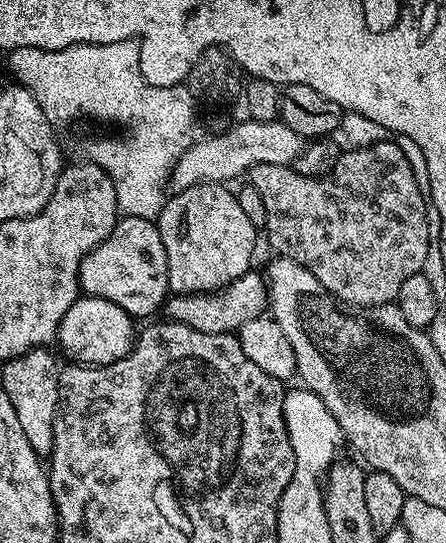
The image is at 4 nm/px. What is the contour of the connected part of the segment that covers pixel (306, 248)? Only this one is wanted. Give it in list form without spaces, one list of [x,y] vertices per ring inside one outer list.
[[[385,141],[372,144],[369,147],[345,150],[332,171],[324,178],[312,179],[300,176],[292,165],[254,165],[250,172],[250,185],[254,189],[258,189],[263,203],[266,204],[266,232],[268,231],[268,239],[272,242],[273,249],[283,258],[293,259],[298,265],[310,269],[310,273],[314,273],[314,277],[318,277],[320,284],[334,298],[355,307],[377,307],[378,305],[395,303],[398,297],[398,289],[402,289],[406,277],[421,274],[423,261],[426,259],[429,246],[428,215],[430,207],[426,202],[425,188],[418,185],[418,181],[414,177],[414,170],[412,170],[410,162],[406,159],[406,154],[402,153],[402,149],[399,148],[396,142]]]

